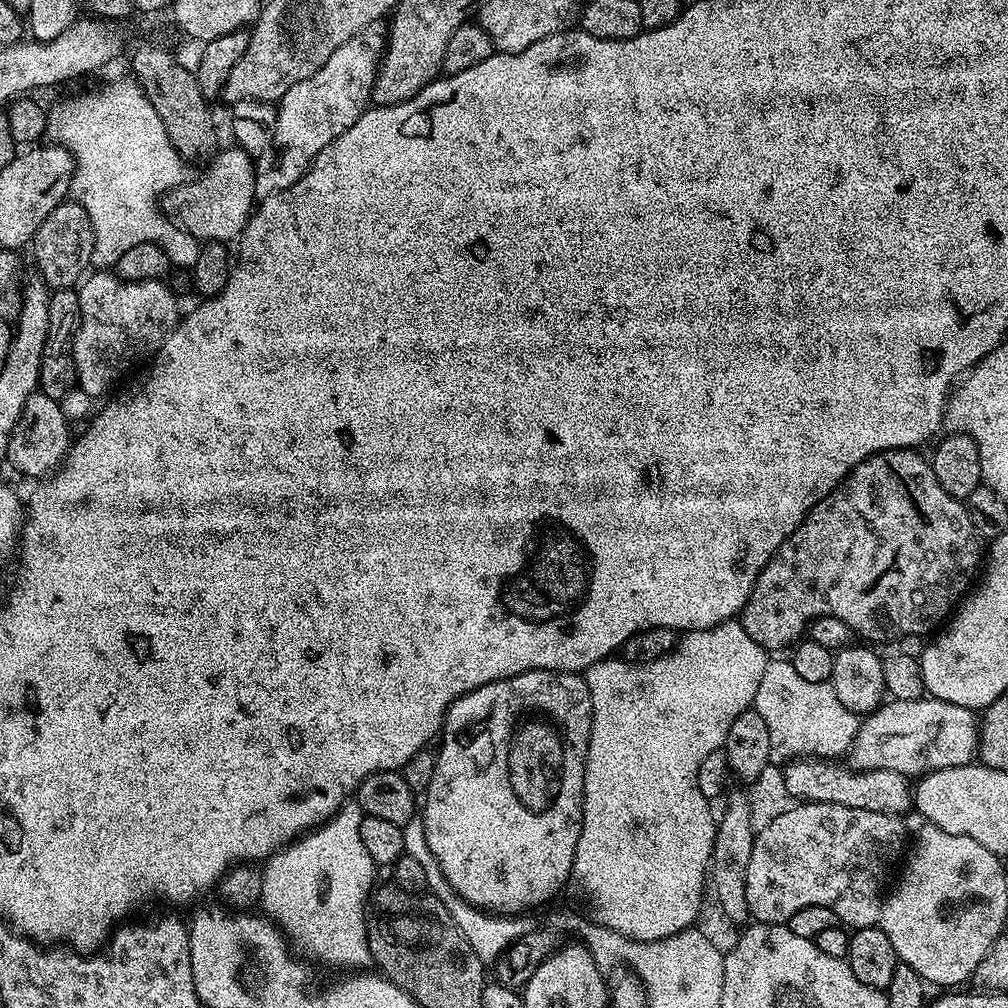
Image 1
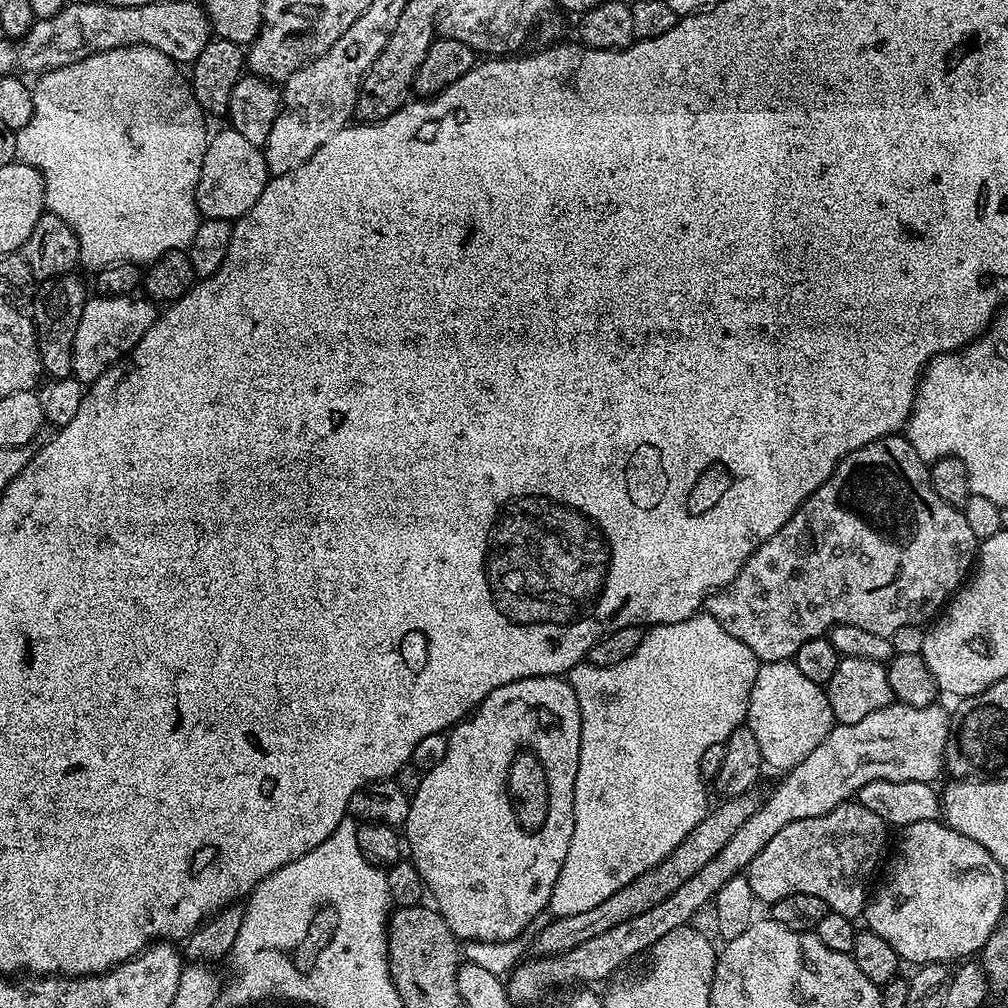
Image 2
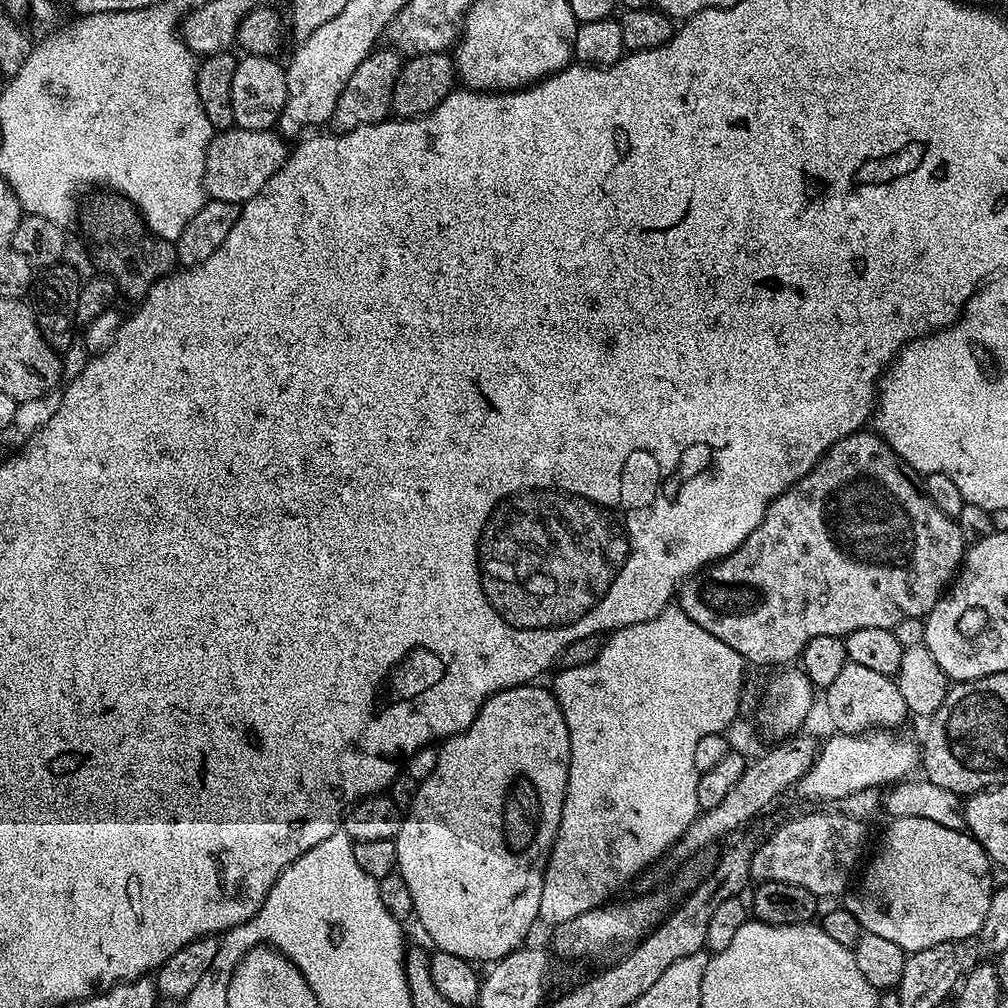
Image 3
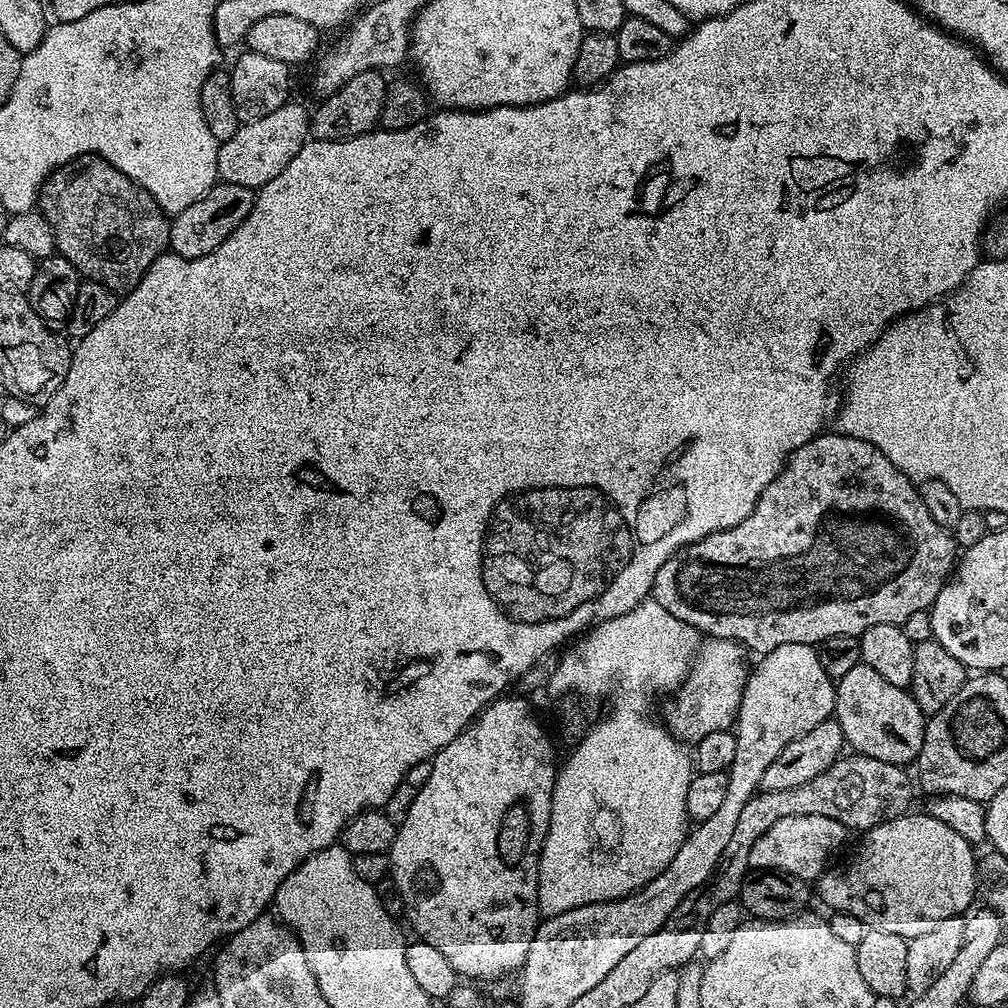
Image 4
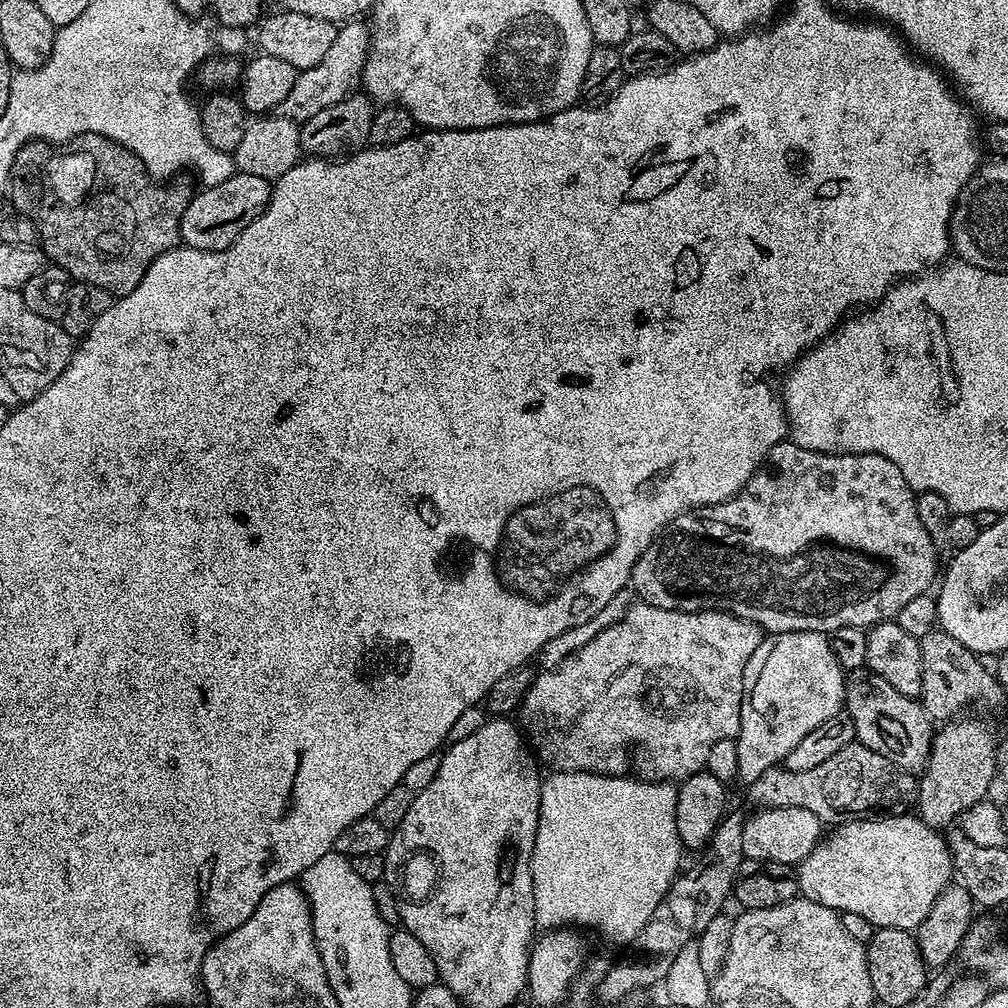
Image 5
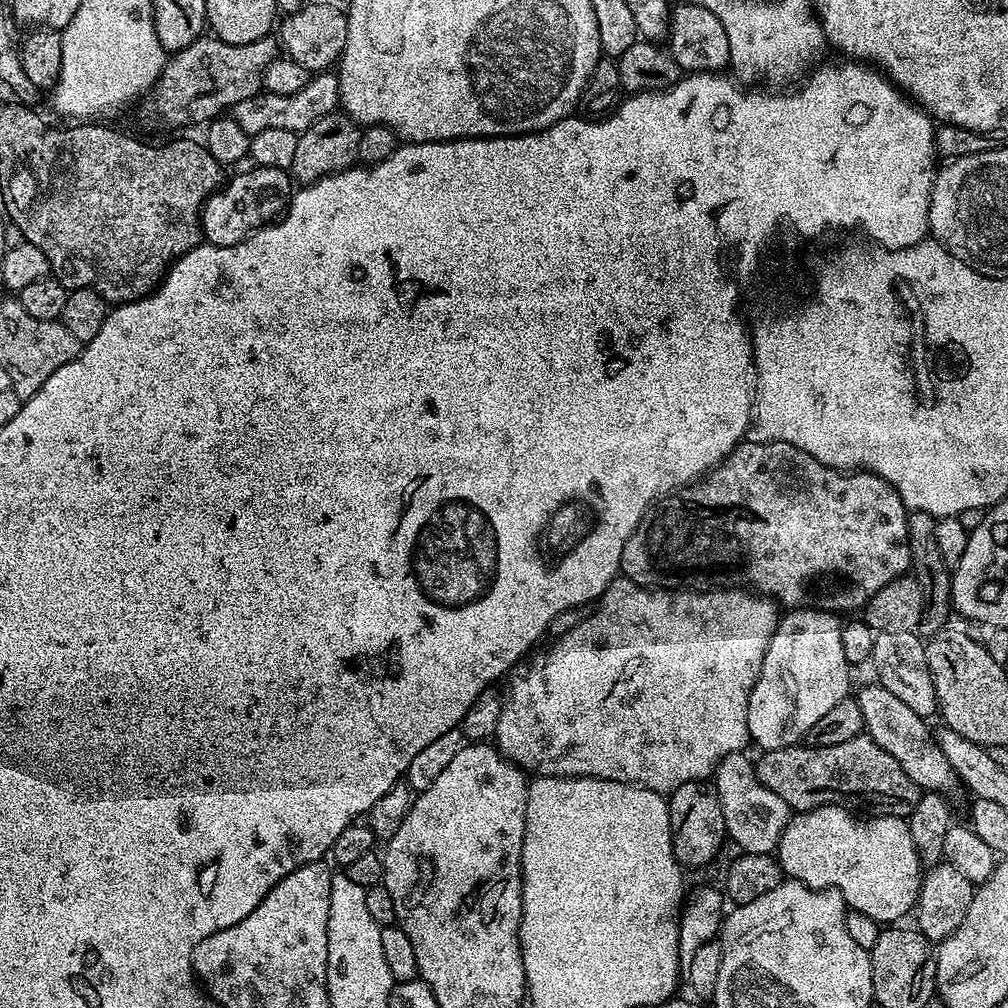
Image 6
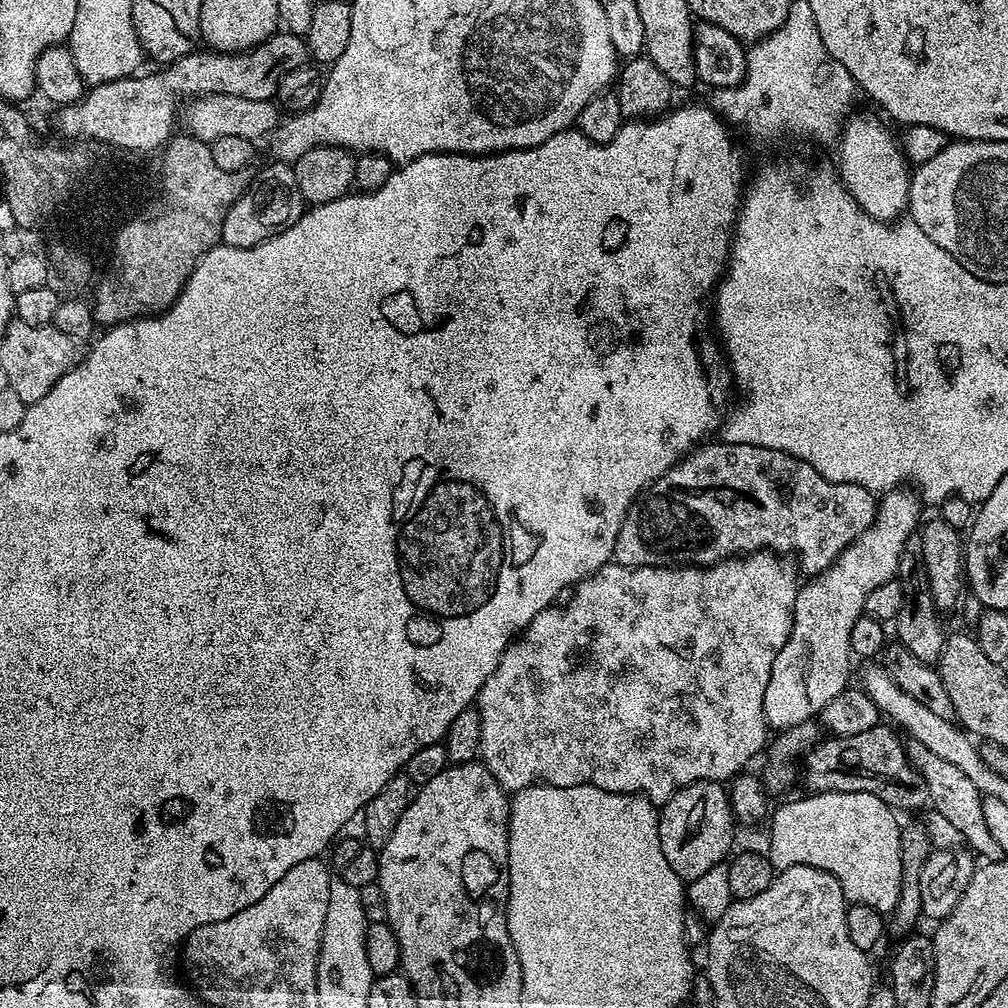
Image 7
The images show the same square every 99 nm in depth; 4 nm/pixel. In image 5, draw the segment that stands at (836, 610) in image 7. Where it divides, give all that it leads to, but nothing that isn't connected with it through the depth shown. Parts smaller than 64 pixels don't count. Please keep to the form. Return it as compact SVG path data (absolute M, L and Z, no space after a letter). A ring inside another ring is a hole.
M773 632L761 639L760 645L750 654L742 678L742 714L740 715L740 732L734 737L738 752L737 777L744 786L752 784L758 774L783 765L784 760L826 718L845 711L844 686L846 673L834 658L831 639L822 632Z

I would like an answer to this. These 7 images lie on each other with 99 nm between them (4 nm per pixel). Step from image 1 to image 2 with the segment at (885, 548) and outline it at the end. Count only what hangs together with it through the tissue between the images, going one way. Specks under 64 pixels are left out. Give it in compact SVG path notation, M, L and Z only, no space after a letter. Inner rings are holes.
M893 434L846 454L846 458L842 458L842 462L834 470L834 474L826 478L826 482L822 482L818 490L814 490L812 497L804 501L804 505L788 519L786 526L782 526L778 534L758 545L750 554L748 561L740 567L736 577L725 588L708 597L706 612L715 618L718 626L722 626L722 630L726 630L726 634L732 634L734 638L738 638L738 642L746 642L746 646L754 650L757 660L761 662L792 660L802 642L810 642L814 638L824 636L835 624L859 626L862 630L870 630L873 634L887 637L892 636L902 626L927 625L947 605L953 593L965 583L977 555L978 541L974 530L970 530L970 525L966 523L963 511L951 508L946 502L942 502L942 498L938 498L932 485L929 465L920 457L918 450L910 446L907 435Z

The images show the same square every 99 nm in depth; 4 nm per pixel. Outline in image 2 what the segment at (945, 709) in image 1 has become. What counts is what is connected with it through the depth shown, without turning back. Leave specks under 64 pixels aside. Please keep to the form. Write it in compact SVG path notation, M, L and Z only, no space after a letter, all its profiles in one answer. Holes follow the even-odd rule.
M893 702L881 710L866 714L866 718L860 719L859 722L833 726L828 737L818 746L814 746L814 750L810 750L810 754L806 754L806 758L802 758L802 762L798 762L798 766L787 769L781 775L784 777L781 778L780 785L769 794L768 801L765 804L763 801L757 807L754 815L746 818L746 822L742 822L742 826L738 826L738 831L730 838L730 842L726 842L726 846L722 846L722 850L718 850L718 854L714 854L714 858L710 858L710 862L706 862L706 866L702 866L702 870L698 870L698 874L694 874L694 878L686 878L686 882L682 882L682 886L678 886L678 890L674 890L674 894L670 894L665 900L658 902L658 906L650 906L650 910L646 910L646 914L638 914L626 922L618 922L618 926L598 934L598 938L590 938L590 942L582 942L582 946L574 946L574 950L570 950L566 954L536 956L517 964L506 980L508 997L512 999L513 1005L532 1004L539 996L546 995L551 988L556 988L559 984L576 984L579 980L585 980L583 982L585 985L592 986L595 980L604 980L607 976L614 975L623 964L630 963L635 956L642 955L643 957L660 938L666 937L666 934L672 930L678 930L679 927L691 922L694 913L700 907L711 903L713 897L716 897L722 886L730 881L730 878L743 873L747 869L748 863L764 849L766 842L770 842L770 838L774 838L774 834L778 834L778 830L782 830L782 826L790 826L790 822L798 822L802 818L818 818L822 814L834 810L838 805L851 801L860 793L862 786L866 786L866 782L878 782L879 780L926 782L927 784L936 782L940 771L943 773L946 768L944 751L950 739L950 720L948 724L948 716L940 707L941 705L938 704L924 708L910 707Z

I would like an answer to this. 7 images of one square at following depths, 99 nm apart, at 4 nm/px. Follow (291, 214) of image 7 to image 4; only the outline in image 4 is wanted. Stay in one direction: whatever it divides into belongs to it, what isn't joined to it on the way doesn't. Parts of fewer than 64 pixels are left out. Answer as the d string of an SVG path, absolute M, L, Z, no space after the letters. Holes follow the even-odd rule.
M223 182L216 183L205 196L194 202L194 206L186 206L186 210L171 217L169 249L176 255L191 260L210 254L215 248L222 246L229 234L244 221L246 214L250 214L255 201L256 192L253 189Z

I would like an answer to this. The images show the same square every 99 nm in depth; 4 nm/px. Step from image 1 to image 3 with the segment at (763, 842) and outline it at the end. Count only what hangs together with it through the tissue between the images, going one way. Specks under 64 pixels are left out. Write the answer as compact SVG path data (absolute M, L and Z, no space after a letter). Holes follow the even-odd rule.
M839 810L808 812L797 820L788 820L761 848L753 851L751 879L790 882L790 886L802 886L817 898L843 897L849 891L848 879L868 840L868 828L864 824L867 823L861 817L848 816Z

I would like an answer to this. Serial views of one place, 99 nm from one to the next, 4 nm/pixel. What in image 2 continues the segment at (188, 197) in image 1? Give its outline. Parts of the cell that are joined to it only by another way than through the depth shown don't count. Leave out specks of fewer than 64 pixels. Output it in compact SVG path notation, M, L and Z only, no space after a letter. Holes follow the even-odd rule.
M224 126L220 133L213 135L208 142L208 149L202 162L202 174L198 178L196 187L196 208L200 211L201 217L206 220L226 220L235 222L244 216L258 202L262 190L268 185L270 173L266 166L261 145L242 138L231 126Z

